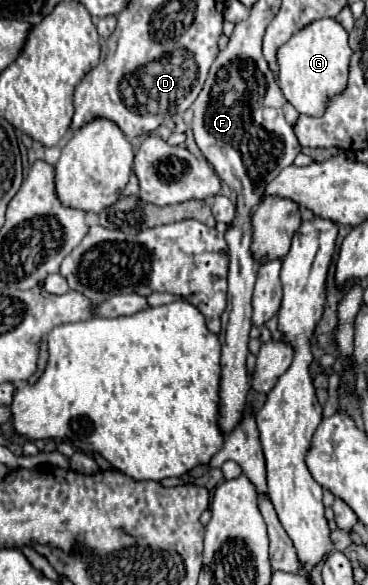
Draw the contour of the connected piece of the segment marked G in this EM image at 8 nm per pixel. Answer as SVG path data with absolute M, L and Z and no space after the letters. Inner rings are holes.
M316 19L304 29L296 31L276 53L280 67L278 81L286 101L298 113L312 117L322 115L328 97L340 93L346 87L350 57L352 49L348 45L348 33L336 19Z

